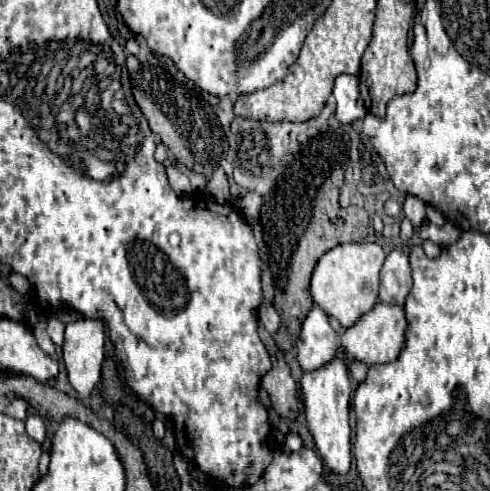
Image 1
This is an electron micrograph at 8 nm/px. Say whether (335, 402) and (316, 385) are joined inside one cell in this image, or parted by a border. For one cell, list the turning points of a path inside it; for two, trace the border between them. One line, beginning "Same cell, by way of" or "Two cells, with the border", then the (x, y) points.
Same cell, by way of (323, 398)

